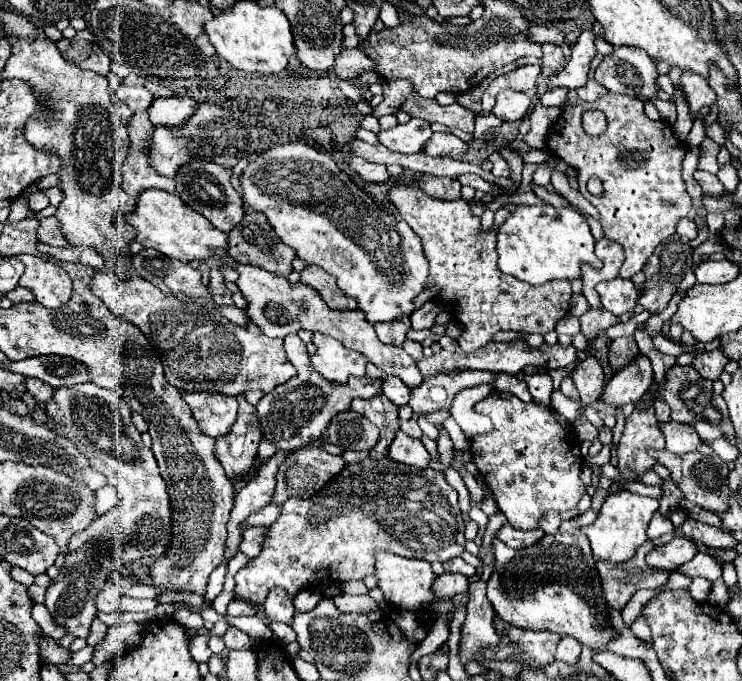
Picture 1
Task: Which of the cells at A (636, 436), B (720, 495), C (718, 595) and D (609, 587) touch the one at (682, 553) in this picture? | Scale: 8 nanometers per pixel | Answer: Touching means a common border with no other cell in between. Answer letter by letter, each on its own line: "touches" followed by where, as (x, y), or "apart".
A: apart
B: apart
C: apart
D: touches (652, 567)

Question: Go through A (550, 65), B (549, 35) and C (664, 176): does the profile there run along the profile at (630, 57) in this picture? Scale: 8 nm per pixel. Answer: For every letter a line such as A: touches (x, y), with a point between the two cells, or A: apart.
A: apart
B: apart
C: touches (623, 94)

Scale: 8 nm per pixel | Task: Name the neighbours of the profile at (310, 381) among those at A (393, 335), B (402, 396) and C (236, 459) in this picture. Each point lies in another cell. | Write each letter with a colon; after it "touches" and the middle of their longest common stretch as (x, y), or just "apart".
A: apart
B: touches (381, 385)
C: touches (258, 422)

